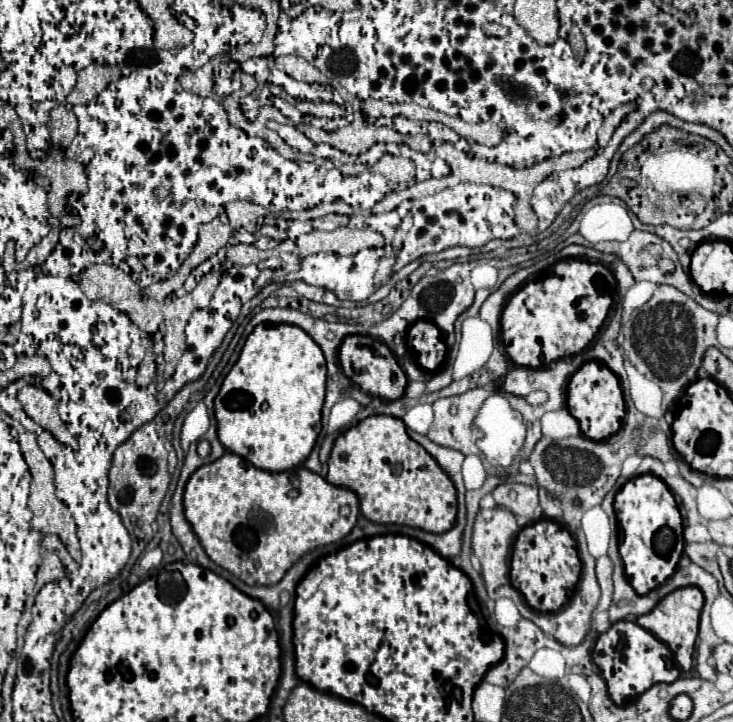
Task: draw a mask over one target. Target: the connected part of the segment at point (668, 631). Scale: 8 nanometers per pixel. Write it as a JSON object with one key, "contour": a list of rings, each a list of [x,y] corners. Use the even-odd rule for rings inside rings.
{"contour":[[[686,586],[686,588],[680,588],[672,594],[668,594],[666,598],[662,598],[660,604],[652,612],[638,616],[638,620],[636,620],[642,628],[652,632],[666,646],[670,646],[670,650],[674,652],[674,656],[684,672],[688,672],[692,668],[692,656],[694,656],[694,644],[696,644],[696,636],[698,636],[698,622],[700,622],[702,606],[704,606],[702,592],[694,586]]]}

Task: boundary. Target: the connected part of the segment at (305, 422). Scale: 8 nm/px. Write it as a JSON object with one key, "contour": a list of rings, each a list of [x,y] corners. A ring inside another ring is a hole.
{"contour":[[[260,324],[248,336],[238,362],[226,376],[216,396],[214,406],[218,420],[218,438],[226,450],[246,458],[260,470],[284,472],[294,466],[300,466],[306,462],[322,430],[320,412],[324,404],[324,392],[326,392],[326,360],[318,344],[298,326]]]}

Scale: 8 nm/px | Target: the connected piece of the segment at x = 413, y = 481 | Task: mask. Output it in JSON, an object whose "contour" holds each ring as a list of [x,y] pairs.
{"contour":[[[368,416],[356,426],[348,428],[336,438],[328,460],[328,482],[334,486],[348,488],[358,494],[360,510],[370,522],[378,524],[404,524],[412,528],[422,528],[426,532],[448,532],[456,524],[456,488],[450,476],[438,466],[438,462],[414,442],[400,418],[394,416]]]}

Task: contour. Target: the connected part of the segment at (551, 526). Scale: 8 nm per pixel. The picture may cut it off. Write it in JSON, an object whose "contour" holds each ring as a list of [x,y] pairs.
{"contour":[[[540,520],[532,526],[520,530],[514,550],[512,550],[512,564],[510,564],[510,580],[516,590],[522,592],[526,602],[538,612],[556,612],[560,610],[572,590],[578,584],[582,570],[582,562],[578,558],[576,540],[572,534],[554,520]]]}

